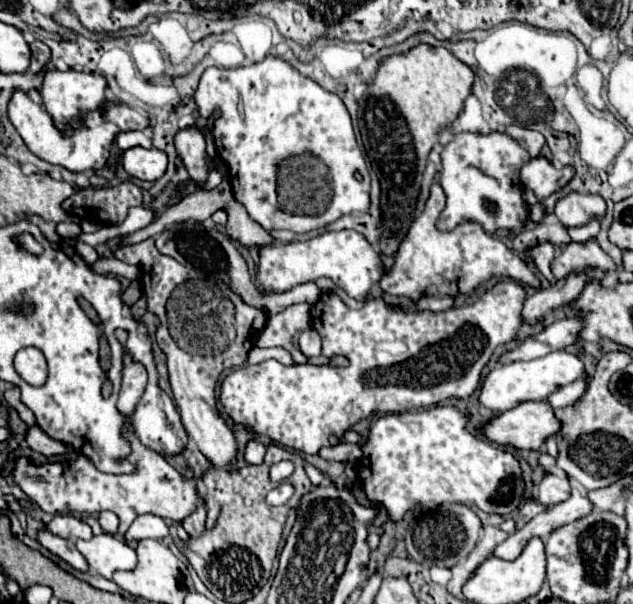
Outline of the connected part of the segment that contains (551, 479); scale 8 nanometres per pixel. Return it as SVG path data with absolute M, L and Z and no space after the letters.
M545 475L543 481L539 483L537 501L543 505L555 505L569 499L569 495L571 495L571 487L567 479L561 479L557 475Z

